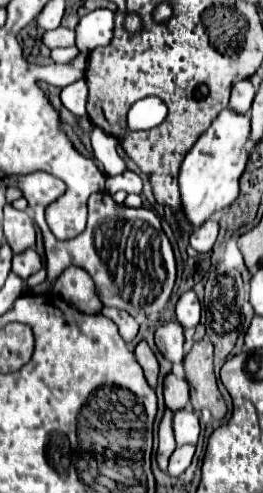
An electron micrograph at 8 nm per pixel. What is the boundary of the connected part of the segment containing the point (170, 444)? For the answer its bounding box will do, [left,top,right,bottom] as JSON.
[157,409,177,471]

